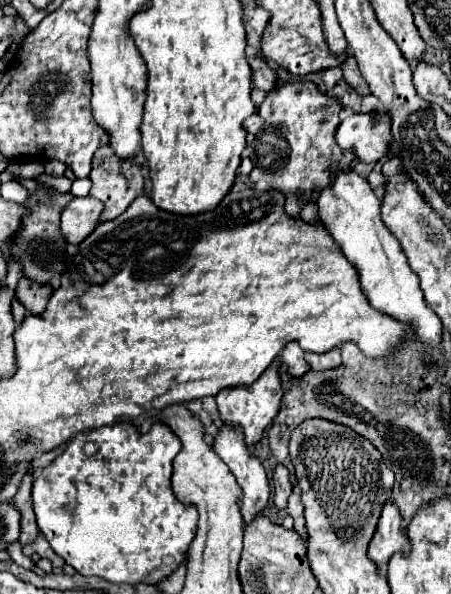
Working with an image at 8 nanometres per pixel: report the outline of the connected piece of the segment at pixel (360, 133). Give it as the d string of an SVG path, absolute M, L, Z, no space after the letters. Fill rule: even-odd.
M373 111L349 115L337 129L337 143L341 149L353 147L361 163L383 159L393 143L389 113Z

